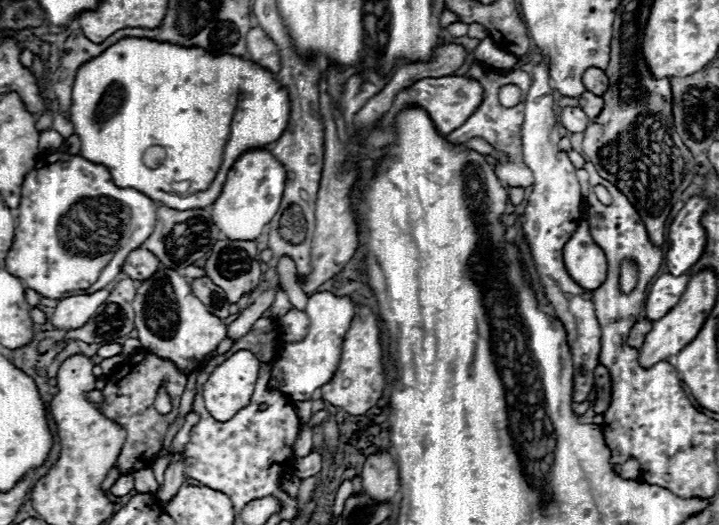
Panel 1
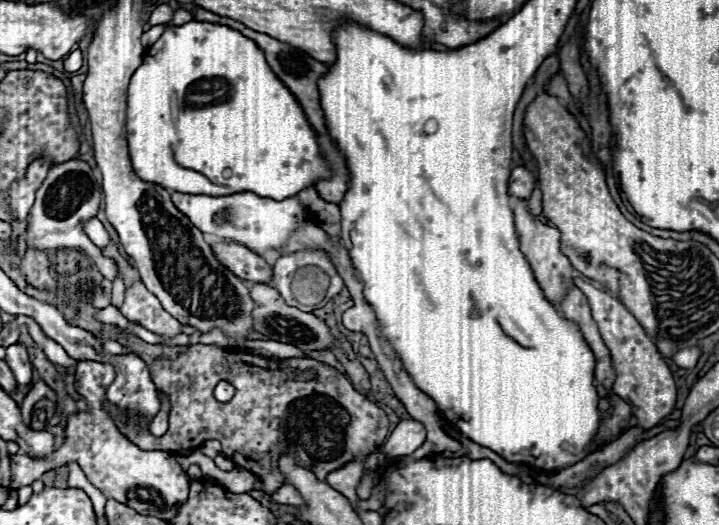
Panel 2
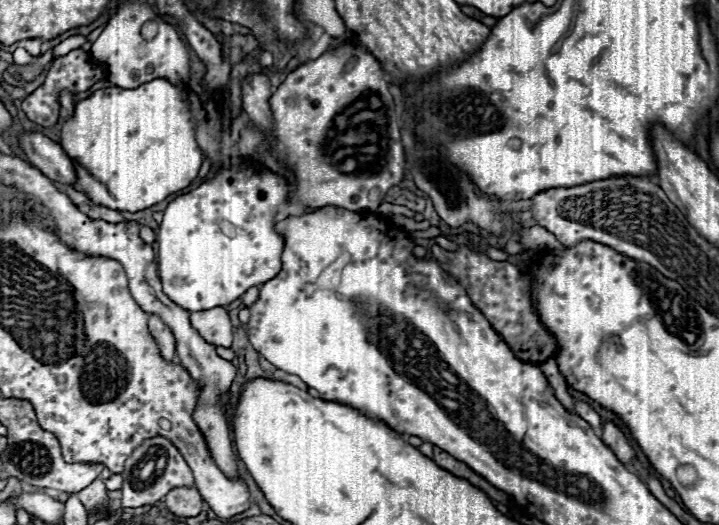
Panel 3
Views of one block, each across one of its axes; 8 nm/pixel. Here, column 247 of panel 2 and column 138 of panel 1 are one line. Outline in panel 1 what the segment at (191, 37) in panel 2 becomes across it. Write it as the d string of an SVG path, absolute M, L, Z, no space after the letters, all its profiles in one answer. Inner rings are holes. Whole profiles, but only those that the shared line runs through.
M122 38L106 48L100 56L80 64L74 76L72 106L68 112L70 122L74 124L74 134L80 138L80 156L84 160L106 166L116 186L136 188L148 198L170 206L168 194L189 194L210 186L220 168L224 140L228 140L232 108L236 108L238 96L246 90L252 90L252 86L264 86L272 92L276 90L276 98L286 104L288 112L286 90L276 82L272 72L252 64L252 60L242 60L240 56L232 54L212 56L202 48L180 48L176 44L148 38ZM200 96L204 96L208 102L202 104Z

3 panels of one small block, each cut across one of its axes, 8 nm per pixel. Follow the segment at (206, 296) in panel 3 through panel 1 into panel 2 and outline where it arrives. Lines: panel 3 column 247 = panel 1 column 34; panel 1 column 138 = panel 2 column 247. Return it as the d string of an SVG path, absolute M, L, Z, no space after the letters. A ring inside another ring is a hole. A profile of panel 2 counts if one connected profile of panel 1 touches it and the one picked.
M172 192L172 202L202 232L212 232L222 238L238 240L240 244L248 246L250 250L258 254L264 254L270 248L282 246L290 238L290 234L298 228L300 222L306 222L312 218L312 214L300 206L298 198L286 198L284 202L272 202L270 198L262 198L252 192L240 192L240 194L230 194L230 196Z

